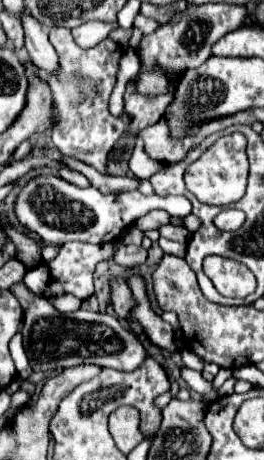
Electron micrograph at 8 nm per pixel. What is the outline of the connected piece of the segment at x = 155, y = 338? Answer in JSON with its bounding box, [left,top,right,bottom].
[129,276,177,354]

